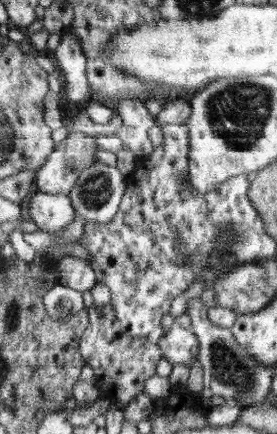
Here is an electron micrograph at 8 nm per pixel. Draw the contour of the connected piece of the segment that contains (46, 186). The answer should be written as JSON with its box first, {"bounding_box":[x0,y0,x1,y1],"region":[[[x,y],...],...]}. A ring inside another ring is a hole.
{"bounding_box":[35,131,97,196],"region":[[[71,131],[39,168],[35,185],[37,191],[69,196],[80,175],[96,164],[97,151],[95,136]]]}

